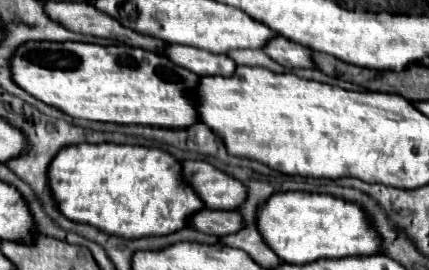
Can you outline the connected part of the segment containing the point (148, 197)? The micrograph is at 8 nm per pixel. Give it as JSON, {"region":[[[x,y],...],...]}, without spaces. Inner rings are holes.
{"region":[[[78,144],[58,152],[52,160],[50,188],[62,214],[74,222],[84,222],[100,228],[106,234],[120,238],[146,238],[166,236],[188,226],[190,218],[204,208],[196,190],[182,178],[182,164],[170,152],[150,146],[128,146],[128,144]]]}

